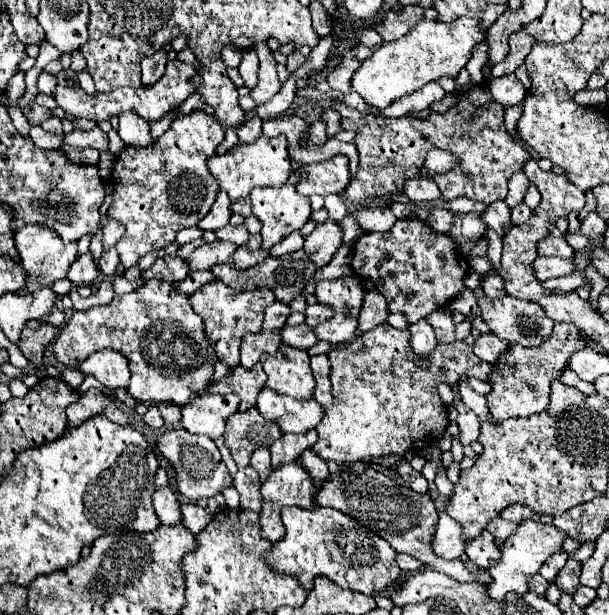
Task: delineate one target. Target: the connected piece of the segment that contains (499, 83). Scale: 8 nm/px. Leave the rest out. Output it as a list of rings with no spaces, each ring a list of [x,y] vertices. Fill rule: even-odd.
[[[509,74],[509,76],[503,76],[503,78],[497,78],[489,84],[489,90],[493,94],[493,98],[503,104],[503,106],[515,106],[515,104],[521,104],[523,98],[525,98],[525,88],[523,84],[515,78],[515,74]]]

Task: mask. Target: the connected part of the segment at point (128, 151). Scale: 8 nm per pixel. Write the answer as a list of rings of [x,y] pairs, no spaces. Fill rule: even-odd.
[[[203,110],[173,120],[169,130],[147,148],[125,146],[115,158],[111,184],[115,188],[109,216],[125,224],[125,236],[117,244],[119,258],[131,268],[147,252],[159,250],[175,240],[181,228],[193,228],[209,212],[219,188],[213,180],[207,158],[223,142],[223,126]]]

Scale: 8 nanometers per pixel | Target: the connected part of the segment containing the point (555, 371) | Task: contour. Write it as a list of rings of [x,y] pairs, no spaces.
[[[557,322],[549,340],[545,340],[537,348],[517,348],[517,344],[513,344],[509,350],[509,356],[505,356],[501,364],[493,364],[493,376],[489,378],[489,384],[493,386],[493,390],[485,396],[491,418],[495,422],[501,422],[509,418],[543,412],[549,404],[551,382],[561,376],[569,356],[585,346],[587,346],[587,340],[583,338],[583,334],[573,324],[567,324],[567,322]]]

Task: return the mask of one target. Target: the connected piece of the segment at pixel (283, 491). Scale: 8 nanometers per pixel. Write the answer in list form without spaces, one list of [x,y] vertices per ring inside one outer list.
[[[293,462],[293,464],[285,464],[285,468],[279,468],[279,470],[273,470],[269,480],[265,480],[261,484],[261,498],[263,498],[263,508],[261,508],[261,514],[259,514],[259,520],[261,520],[261,536],[269,542],[279,542],[283,536],[285,536],[285,528],[283,528],[283,522],[281,522],[281,508],[283,506],[299,506],[299,508],[313,508],[313,492],[317,492],[319,484],[315,484],[311,480],[311,476],[307,474],[307,470],[299,464],[299,462]]]

